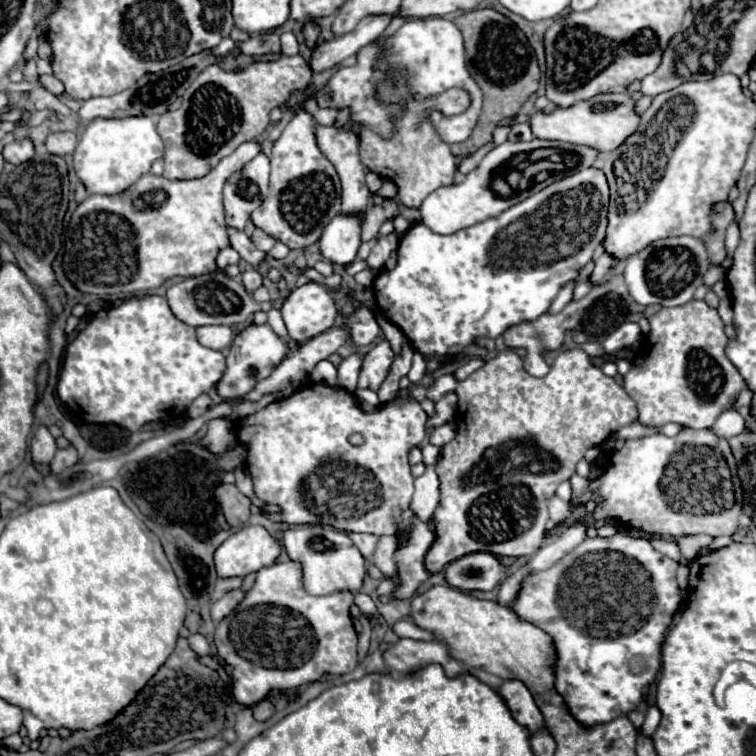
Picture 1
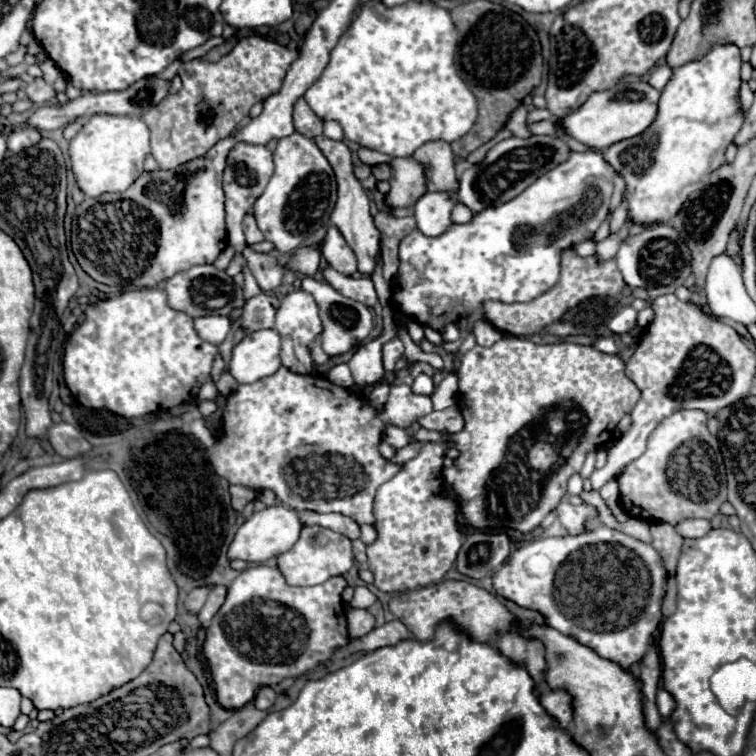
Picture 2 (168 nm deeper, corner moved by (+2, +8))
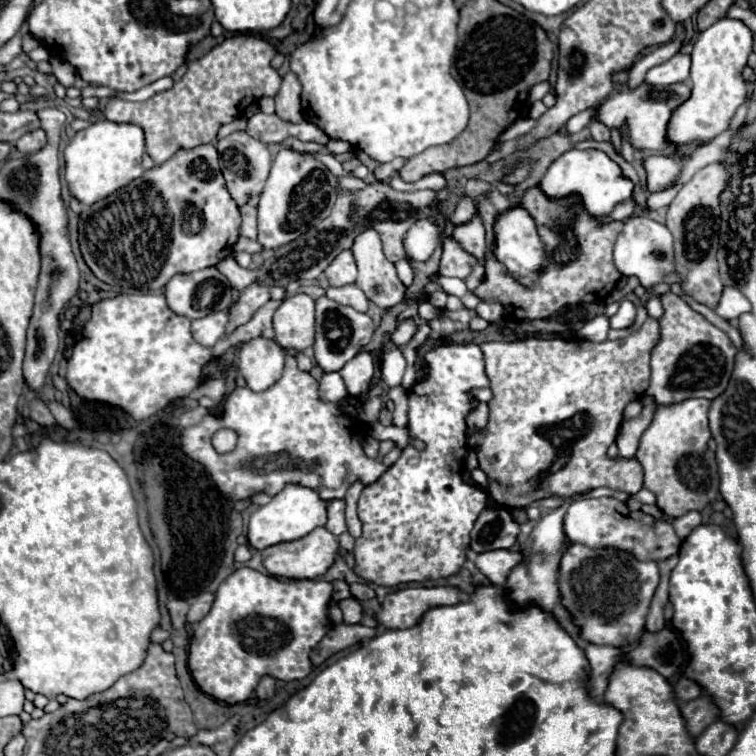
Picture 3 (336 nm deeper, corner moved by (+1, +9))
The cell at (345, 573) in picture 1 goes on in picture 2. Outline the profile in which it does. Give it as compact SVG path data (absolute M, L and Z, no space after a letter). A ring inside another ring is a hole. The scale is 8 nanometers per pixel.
M305 525L301 529L297 543L289 551L277 557L277 565L289 585L295 585L295 587L319 585L319 583L325 583L329 577L345 575L353 567L353 545L341 533L335 533L331 529L317 527L317 525L313 527Z

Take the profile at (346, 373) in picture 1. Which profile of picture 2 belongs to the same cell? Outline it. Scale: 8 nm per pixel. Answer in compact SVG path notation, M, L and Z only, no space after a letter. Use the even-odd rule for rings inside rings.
M339 363L335 365L331 371L329 371L329 381L333 381L335 385L341 385L345 389L349 389L353 385L353 377L351 377L351 371L349 371L349 365L347 363Z

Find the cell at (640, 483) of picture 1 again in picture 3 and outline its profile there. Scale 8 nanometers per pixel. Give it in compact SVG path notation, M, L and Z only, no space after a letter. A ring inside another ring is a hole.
M688 398L678 404L660 406L654 414L654 424L642 434L636 452L644 468L644 488L652 490L658 498L658 508L674 518L690 510L700 512L718 494L718 466L714 452L708 448L708 408L710 400L706 398Z

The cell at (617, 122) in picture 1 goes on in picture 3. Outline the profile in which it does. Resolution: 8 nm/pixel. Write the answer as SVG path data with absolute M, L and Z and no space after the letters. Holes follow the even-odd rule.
M680 82L680 84L668 84L668 86L650 86L642 84L636 90L622 88L618 94L608 96L600 106L598 106L598 120L604 122L608 128L620 128L622 122L628 122L630 130L630 142L634 148L640 150L650 150L650 152L666 152L670 150L672 144L666 138L668 132L668 122L680 104L684 104L690 98L692 84L690 82Z

